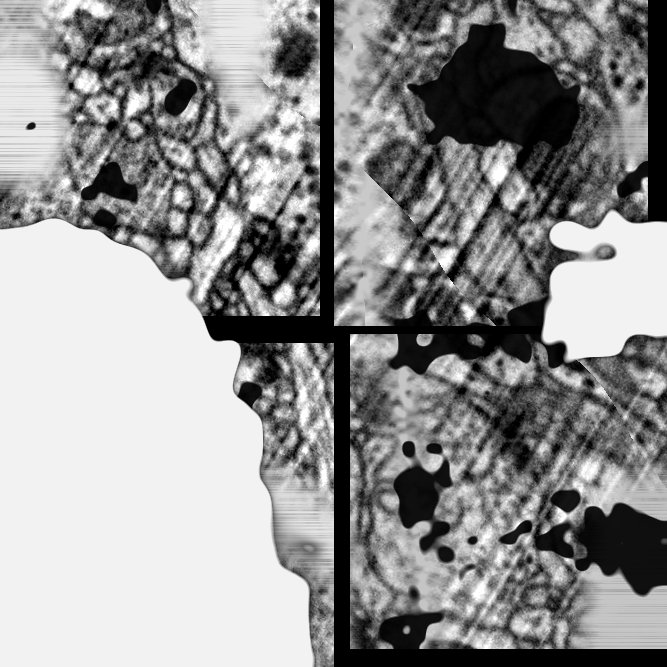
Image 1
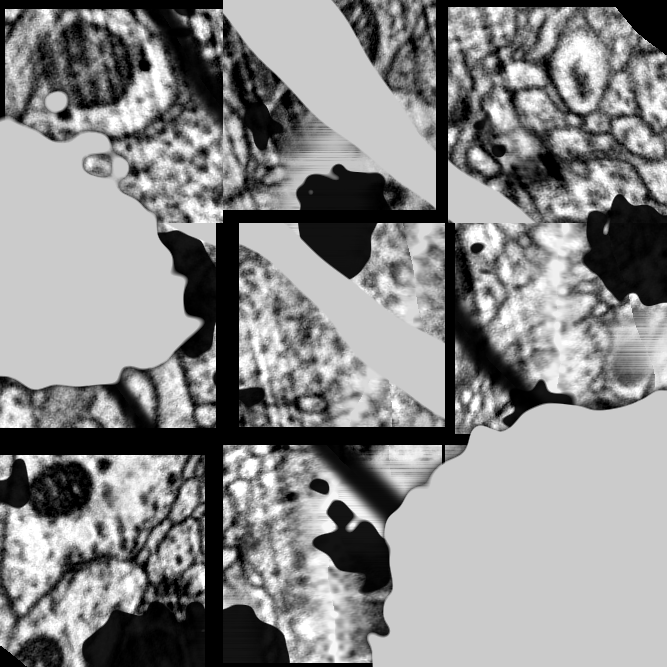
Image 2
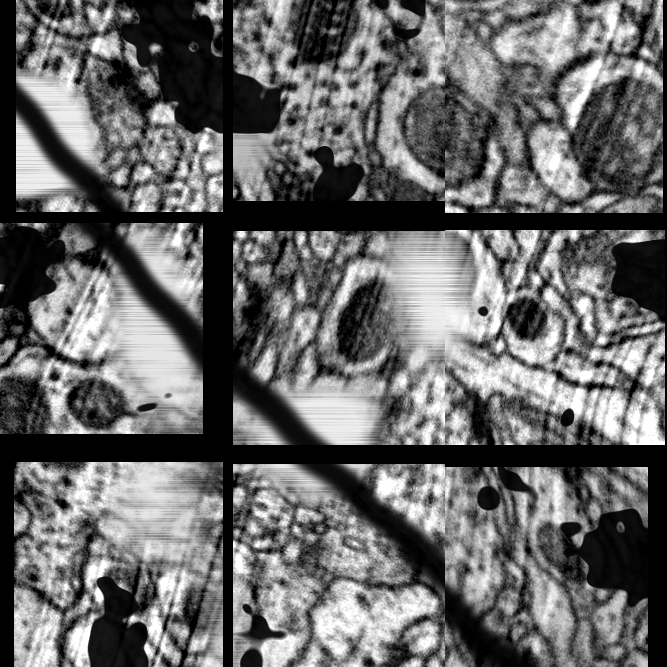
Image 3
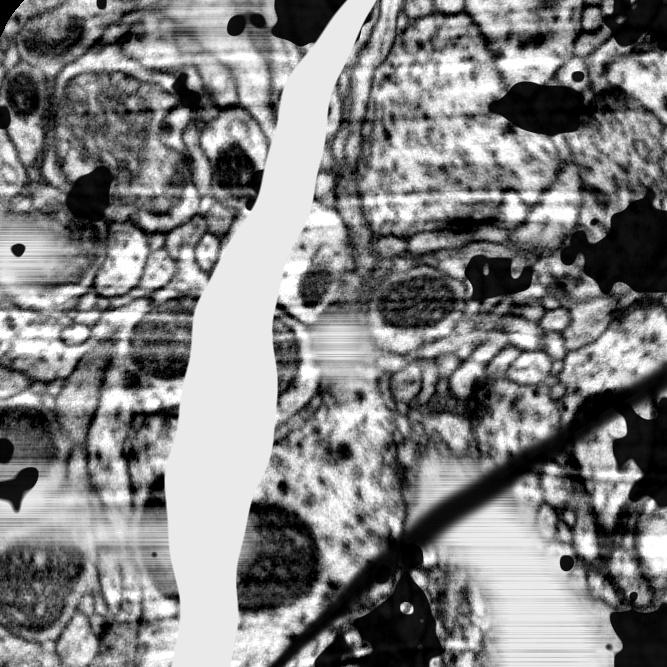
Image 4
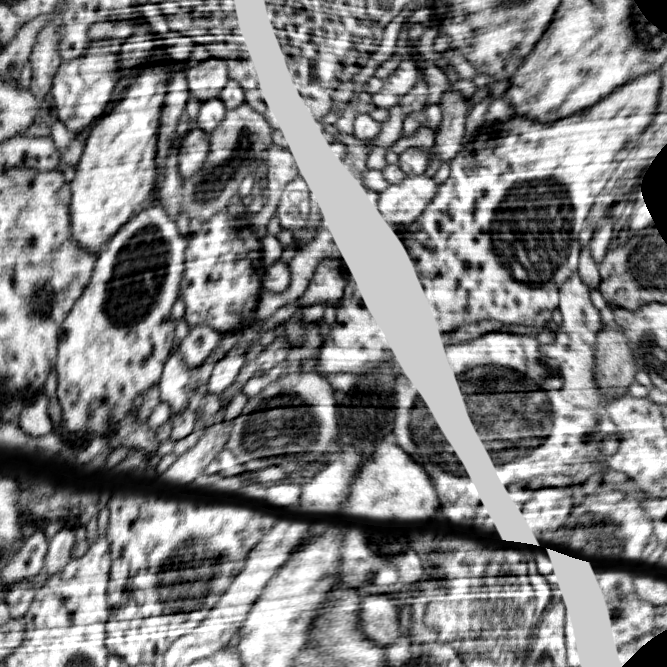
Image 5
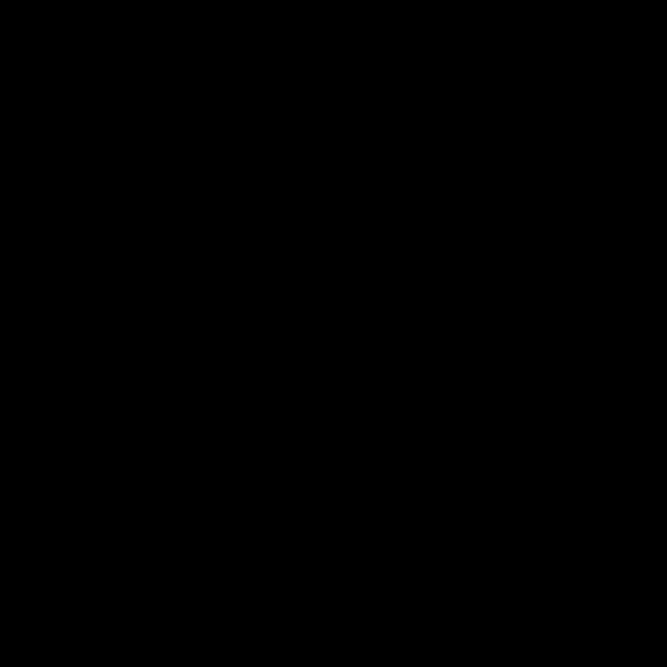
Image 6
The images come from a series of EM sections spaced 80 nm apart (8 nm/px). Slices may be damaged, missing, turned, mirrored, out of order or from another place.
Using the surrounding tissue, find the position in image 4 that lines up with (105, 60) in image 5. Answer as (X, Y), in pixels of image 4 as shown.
(658, 551)

